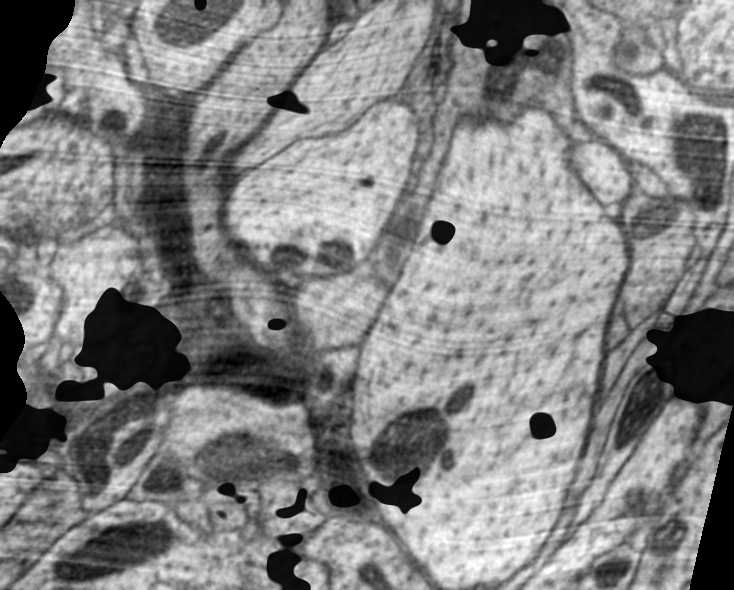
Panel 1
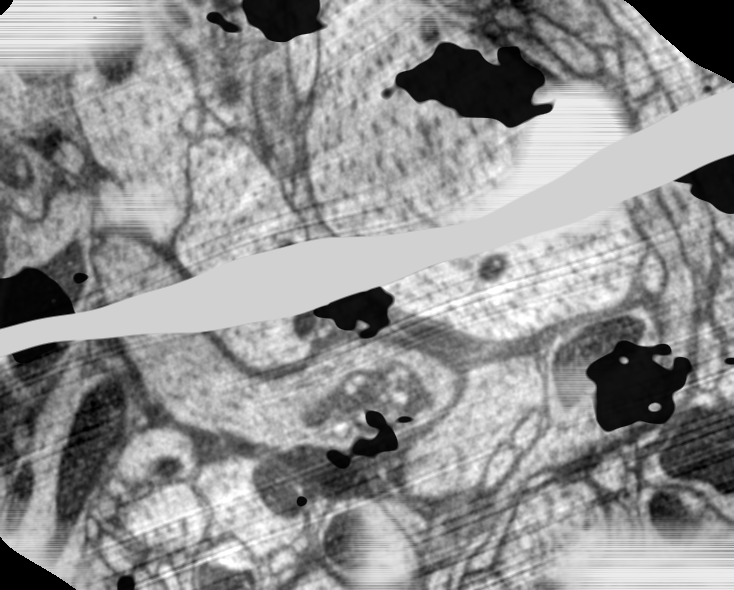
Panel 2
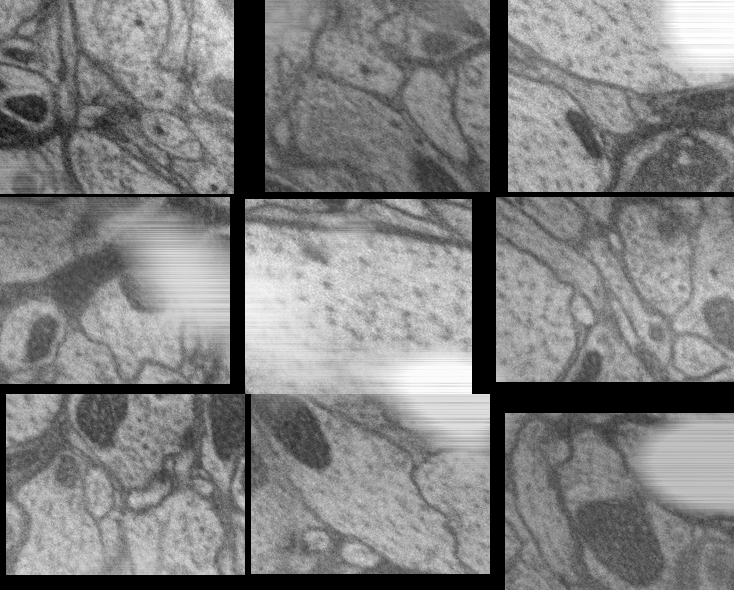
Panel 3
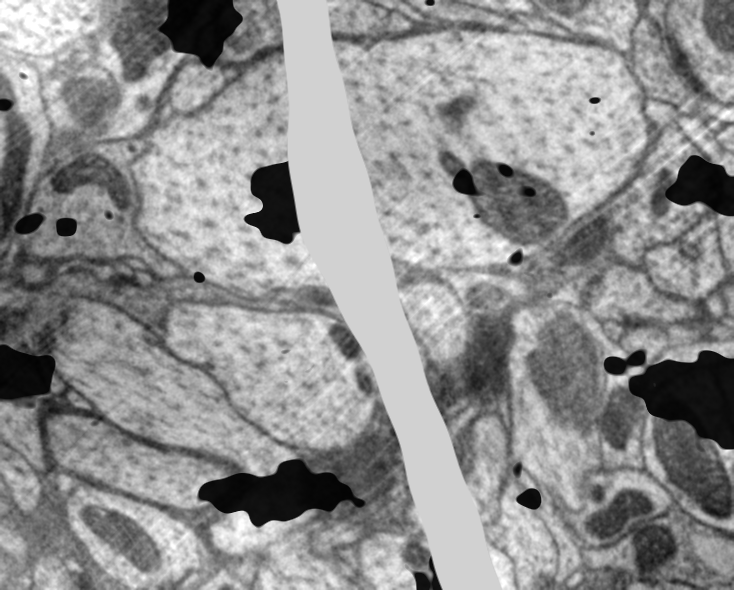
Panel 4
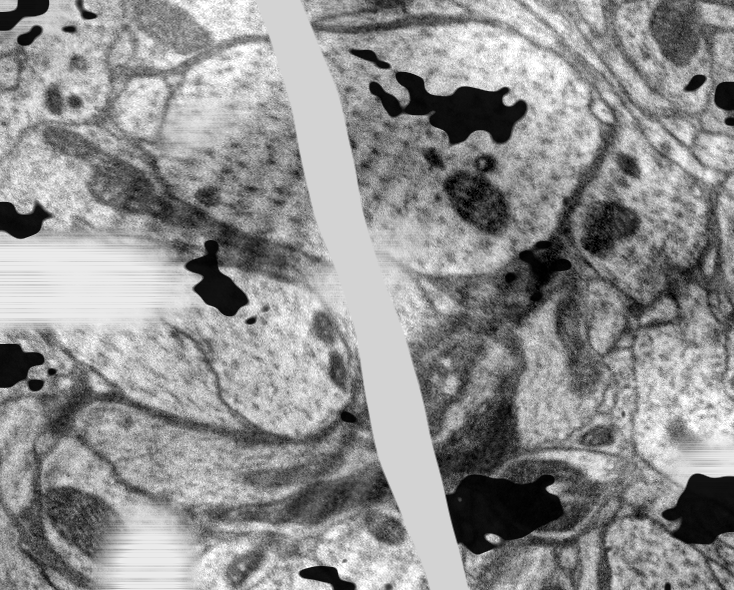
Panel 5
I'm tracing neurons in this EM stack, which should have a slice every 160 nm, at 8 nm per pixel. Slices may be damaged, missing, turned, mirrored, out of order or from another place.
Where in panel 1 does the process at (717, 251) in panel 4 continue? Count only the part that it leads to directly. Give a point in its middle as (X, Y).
(134, 551)

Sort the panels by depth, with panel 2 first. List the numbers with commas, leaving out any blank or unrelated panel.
2, 3, 5, 1, 4

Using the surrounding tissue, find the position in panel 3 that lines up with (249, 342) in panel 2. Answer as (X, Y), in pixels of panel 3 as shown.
(547, 178)

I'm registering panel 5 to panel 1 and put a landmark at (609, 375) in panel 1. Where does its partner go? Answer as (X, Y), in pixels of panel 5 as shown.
(435, 13)

